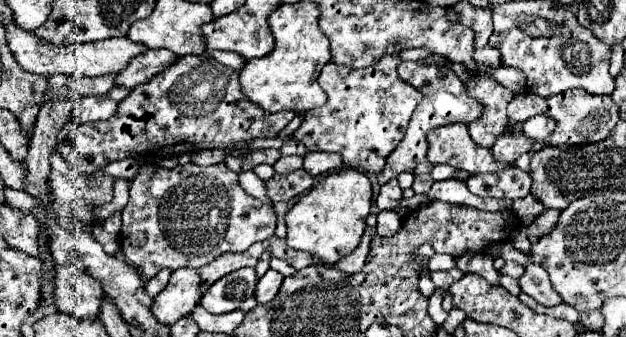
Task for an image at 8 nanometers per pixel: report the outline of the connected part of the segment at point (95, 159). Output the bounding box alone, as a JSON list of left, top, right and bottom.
[57,51,295,173]

